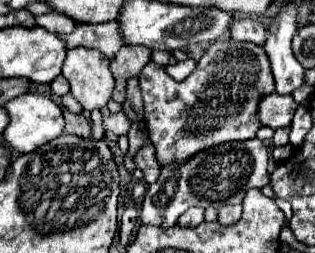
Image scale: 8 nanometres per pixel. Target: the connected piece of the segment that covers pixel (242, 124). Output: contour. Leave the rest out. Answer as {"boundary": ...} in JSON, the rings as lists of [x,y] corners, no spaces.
{"boundary":[[[234,39],[212,43],[194,73],[184,81],[174,81],[166,69],[154,61],[144,65],[138,79],[144,99],[144,123],[156,147],[160,167],[188,161],[202,149],[254,139],[262,125],[258,121],[258,101],[274,91],[274,77],[264,47]]]}

